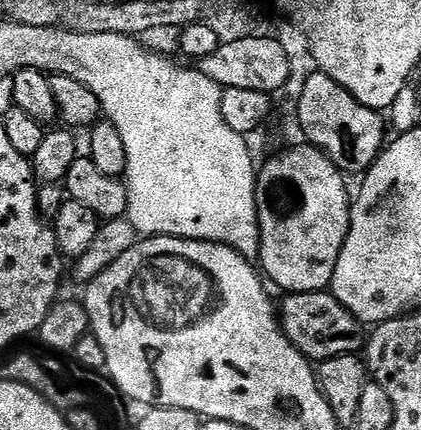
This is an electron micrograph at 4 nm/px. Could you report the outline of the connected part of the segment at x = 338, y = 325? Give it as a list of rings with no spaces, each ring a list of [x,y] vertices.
[[[331,292],[290,293],[283,299],[284,306],[279,306],[278,316],[284,326],[284,333],[309,361],[319,363],[331,357],[361,352],[366,341],[365,326]]]

